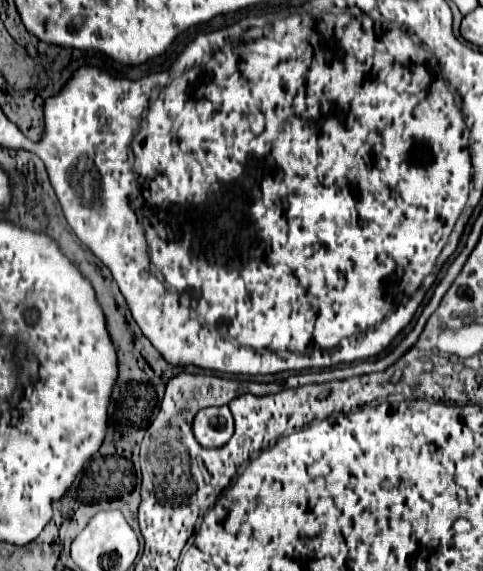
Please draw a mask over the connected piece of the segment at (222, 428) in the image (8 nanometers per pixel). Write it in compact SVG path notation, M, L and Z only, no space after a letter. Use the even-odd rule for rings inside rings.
M228 406L204 408L192 422L192 432L202 448L222 448L234 434L234 420Z

